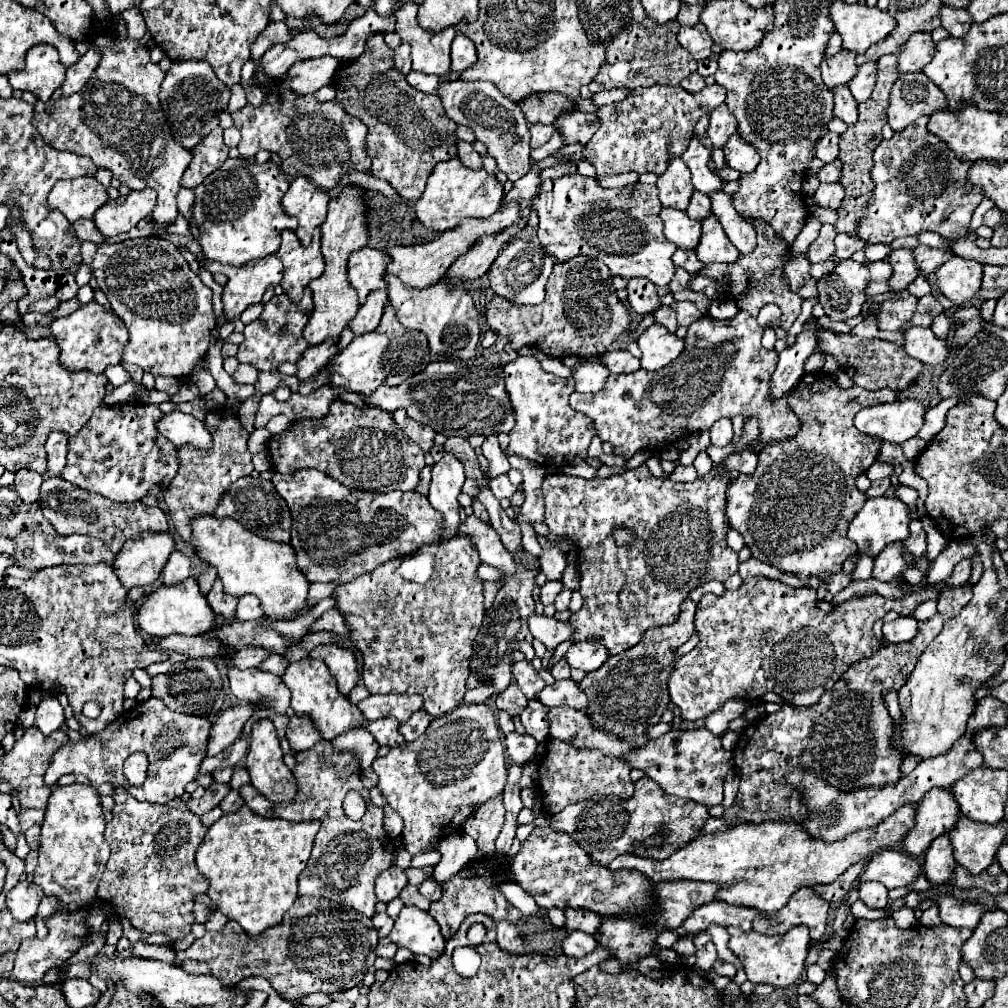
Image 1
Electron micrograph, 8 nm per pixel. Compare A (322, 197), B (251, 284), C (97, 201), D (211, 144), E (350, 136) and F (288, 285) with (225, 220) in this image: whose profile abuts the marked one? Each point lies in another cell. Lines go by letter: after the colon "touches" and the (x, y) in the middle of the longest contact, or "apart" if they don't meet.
A: touches (285, 209)
B: touches (228, 264)
C: apart
D: touches (211, 173)
E: touches (285, 173)
F: touches (280, 237)

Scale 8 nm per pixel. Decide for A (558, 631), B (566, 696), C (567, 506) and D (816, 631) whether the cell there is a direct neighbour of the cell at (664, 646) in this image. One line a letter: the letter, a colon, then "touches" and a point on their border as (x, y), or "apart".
A: apart
B: touches (585, 696)
C: touches (651, 629)
D: touches (668, 680)

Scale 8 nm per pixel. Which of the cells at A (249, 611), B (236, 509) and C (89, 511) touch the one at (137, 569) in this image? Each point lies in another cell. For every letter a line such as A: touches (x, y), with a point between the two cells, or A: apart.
A: apart
B: apart
C: touches (139, 533)

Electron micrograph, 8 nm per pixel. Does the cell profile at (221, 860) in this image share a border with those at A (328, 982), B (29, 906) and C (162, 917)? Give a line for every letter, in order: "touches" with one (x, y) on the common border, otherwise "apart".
A: touches (266, 928)
B: apart
C: touches (197, 865)

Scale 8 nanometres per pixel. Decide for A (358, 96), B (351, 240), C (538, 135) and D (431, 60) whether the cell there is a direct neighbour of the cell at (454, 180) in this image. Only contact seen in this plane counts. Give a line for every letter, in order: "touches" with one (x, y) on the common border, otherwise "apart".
A: touches (431, 173)
B: apart
C: apart
D: apart

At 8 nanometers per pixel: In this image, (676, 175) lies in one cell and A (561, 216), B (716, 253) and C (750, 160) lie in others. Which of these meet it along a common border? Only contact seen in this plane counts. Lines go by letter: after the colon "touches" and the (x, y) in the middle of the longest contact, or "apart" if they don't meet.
A: touches (658, 195)
B: apart
C: apart

